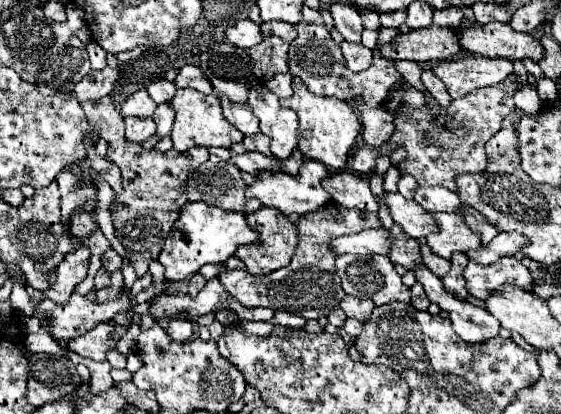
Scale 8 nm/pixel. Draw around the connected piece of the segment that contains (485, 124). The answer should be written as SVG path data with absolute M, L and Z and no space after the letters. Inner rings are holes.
M507 77L499 85L475 89L465 97L451 101L447 109L441 109L441 115L437 119L431 117L427 105L421 109L399 105L391 141L381 149L363 145L353 155L353 171L359 175L369 175L379 153L393 153L399 149L399 145L403 145L403 149L409 153L409 157L401 165L397 165L403 173L413 175L419 185L441 185L455 191L455 177L459 173L481 173L487 167L485 143L501 129L501 121L515 109L515 91L517 83L513 81L513 77Z

